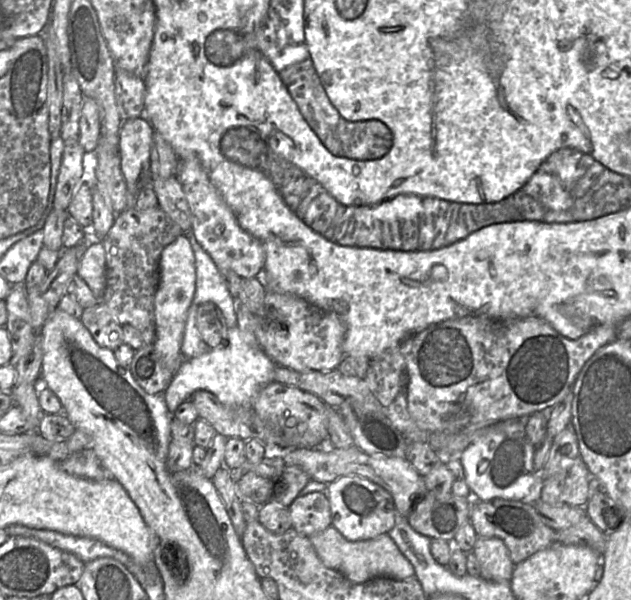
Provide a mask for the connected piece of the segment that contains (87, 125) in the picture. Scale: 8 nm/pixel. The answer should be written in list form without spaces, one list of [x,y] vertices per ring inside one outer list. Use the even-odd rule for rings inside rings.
[[[85,97],[79,120],[78,142],[85,153],[95,152],[101,137],[100,110],[96,101]]]

